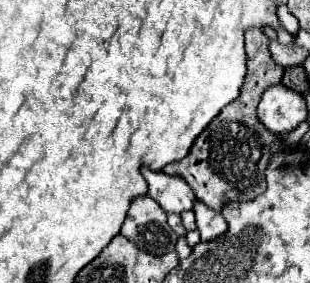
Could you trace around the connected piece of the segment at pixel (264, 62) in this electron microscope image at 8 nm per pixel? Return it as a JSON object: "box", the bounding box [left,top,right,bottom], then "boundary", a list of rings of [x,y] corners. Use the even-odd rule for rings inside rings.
{"box":[162,29,284,211],"boundary":[[[246,29],[246,55],[248,55],[248,73],[244,79],[244,85],[240,89],[238,99],[234,99],[230,105],[218,113],[216,121],[216,147],[214,147],[214,121],[196,137],[190,153],[176,161],[166,165],[162,171],[168,175],[182,177],[196,197],[204,201],[214,211],[222,209],[224,201],[248,201],[258,197],[266,191],[266,179],[264,169],[270,159],[270,143],[272,133],[258,121],[256,117],[256,105],[262,97],[262,91],[272,85],[280,83],[284,69],[276,65],[268,51],[268,37],[262,29]],[[216,153],[216,161],[214,161]]]}

